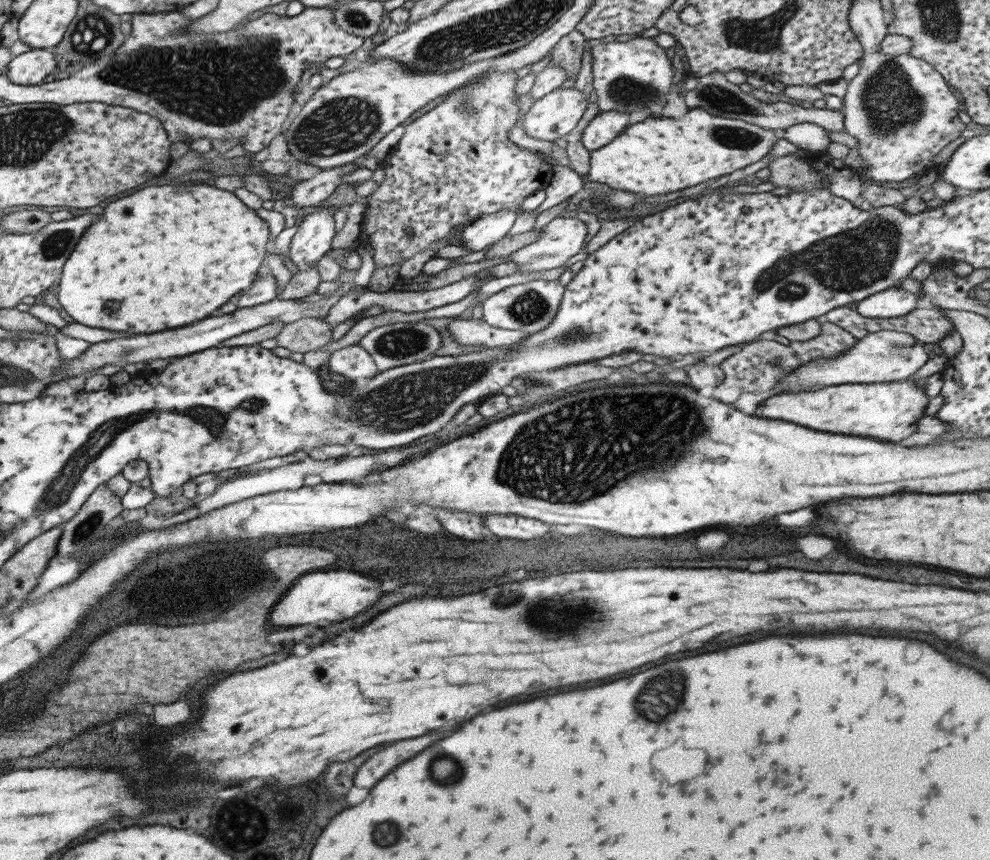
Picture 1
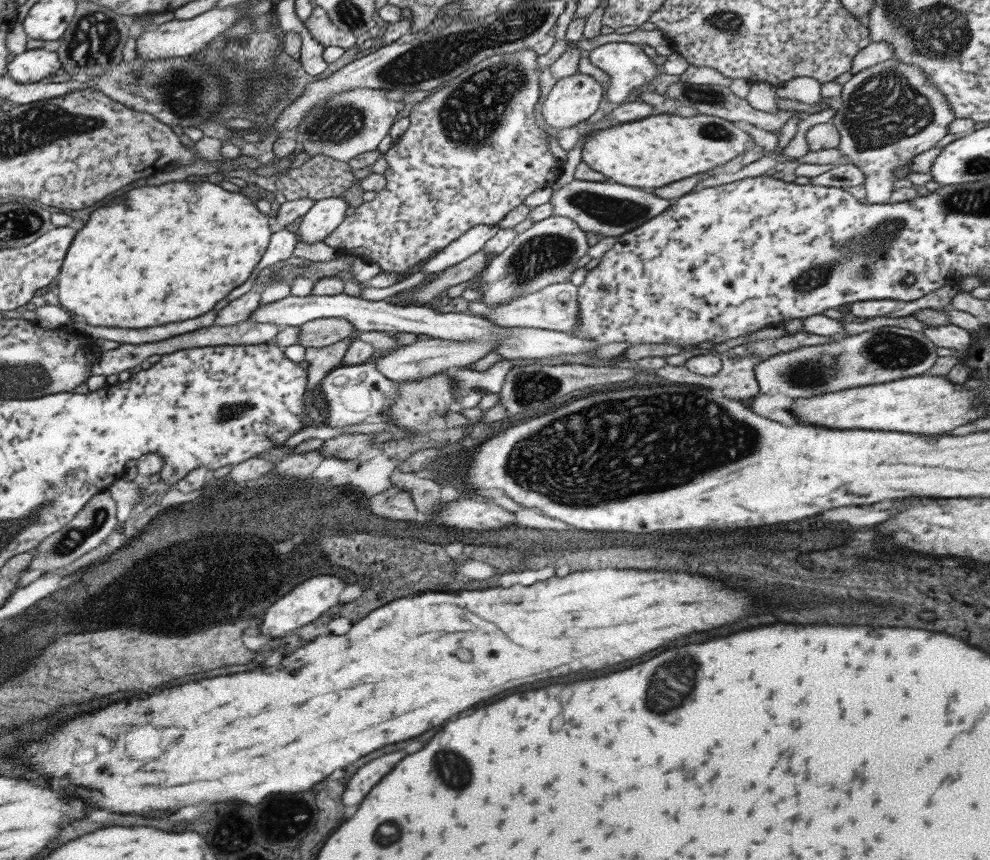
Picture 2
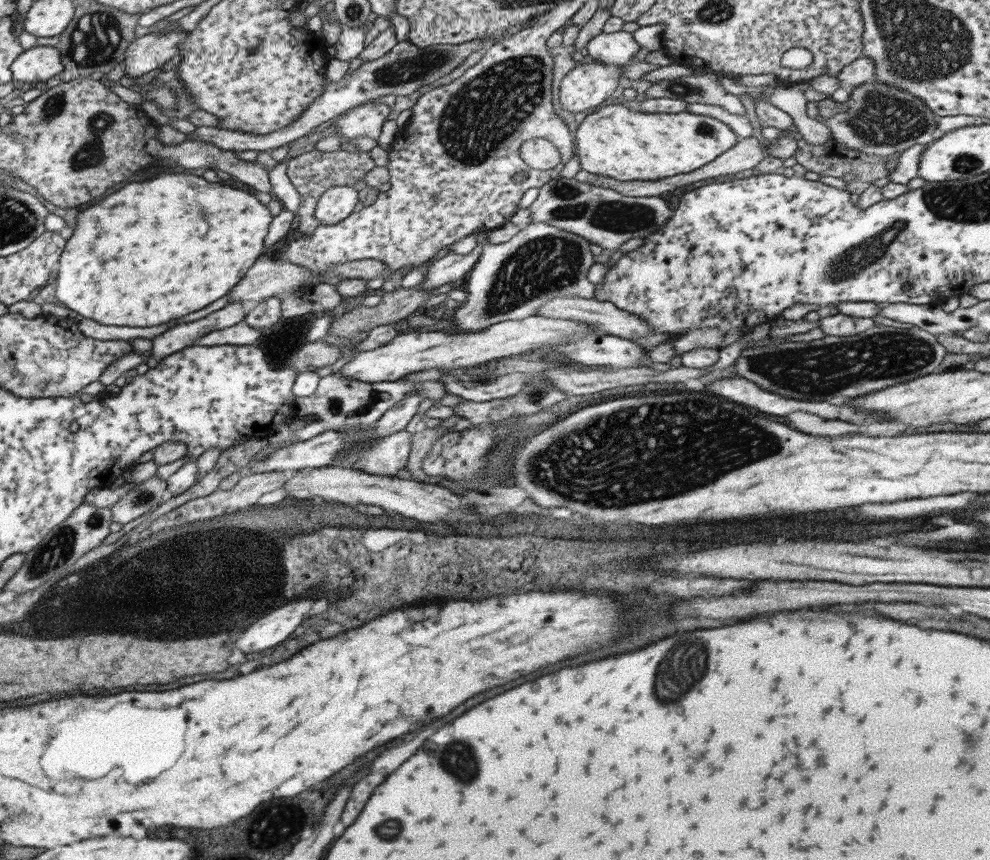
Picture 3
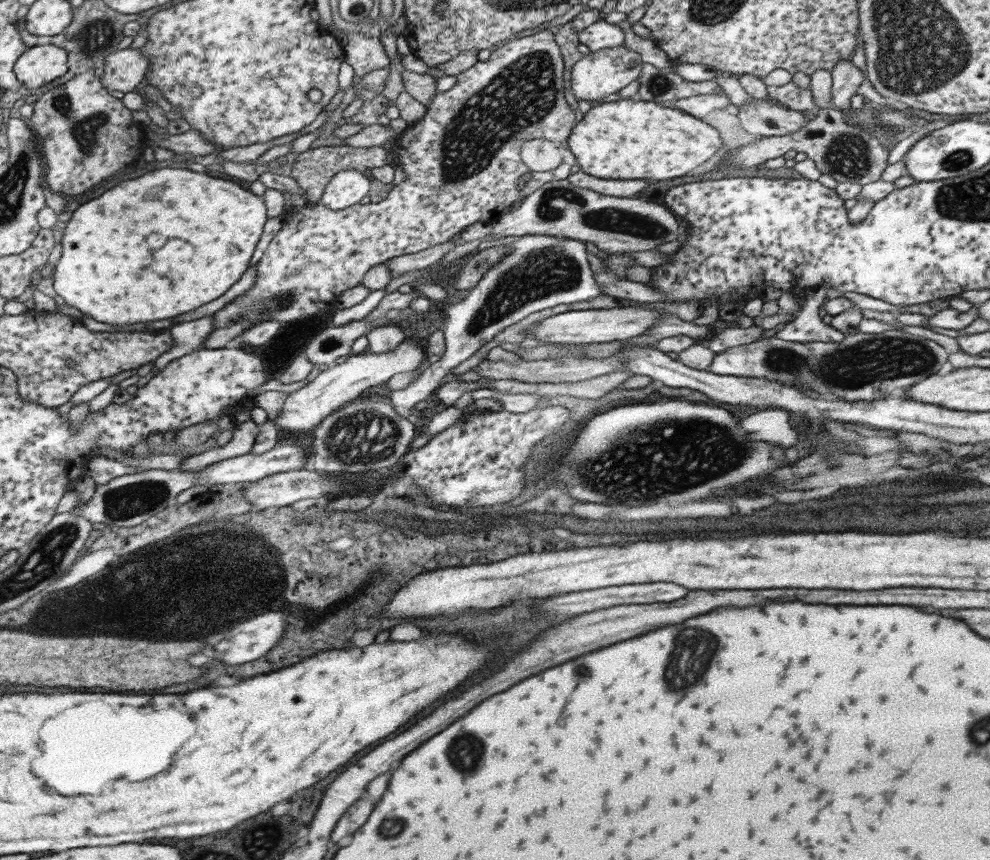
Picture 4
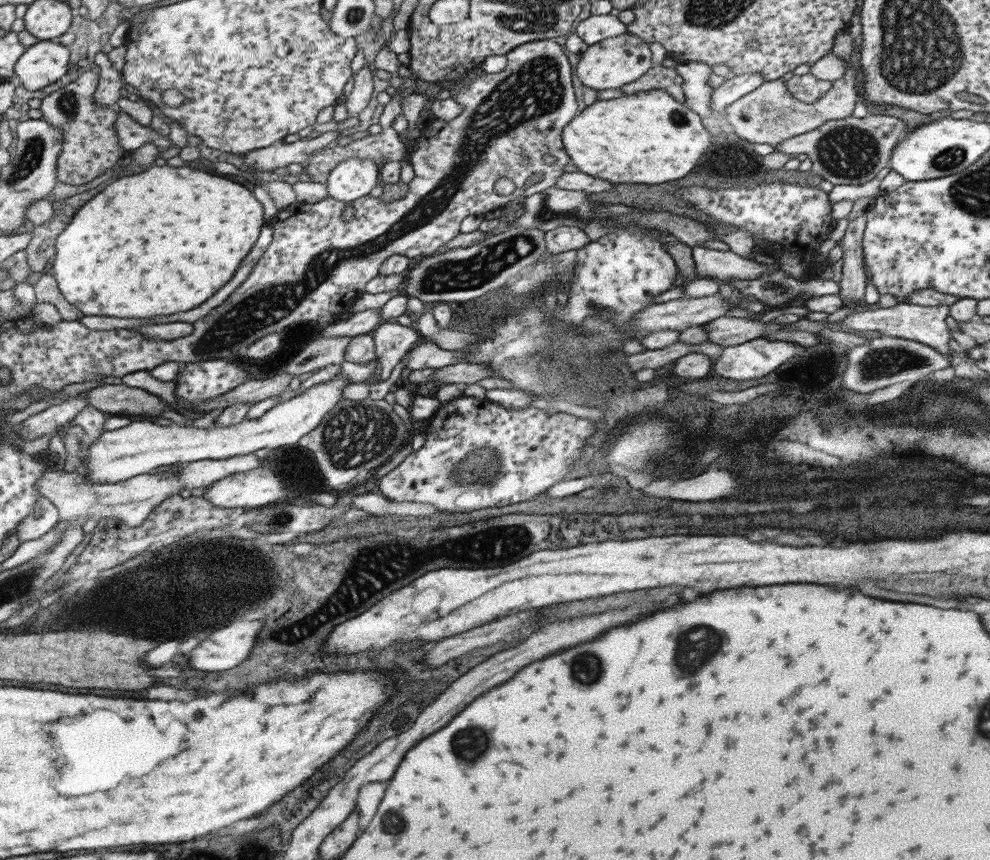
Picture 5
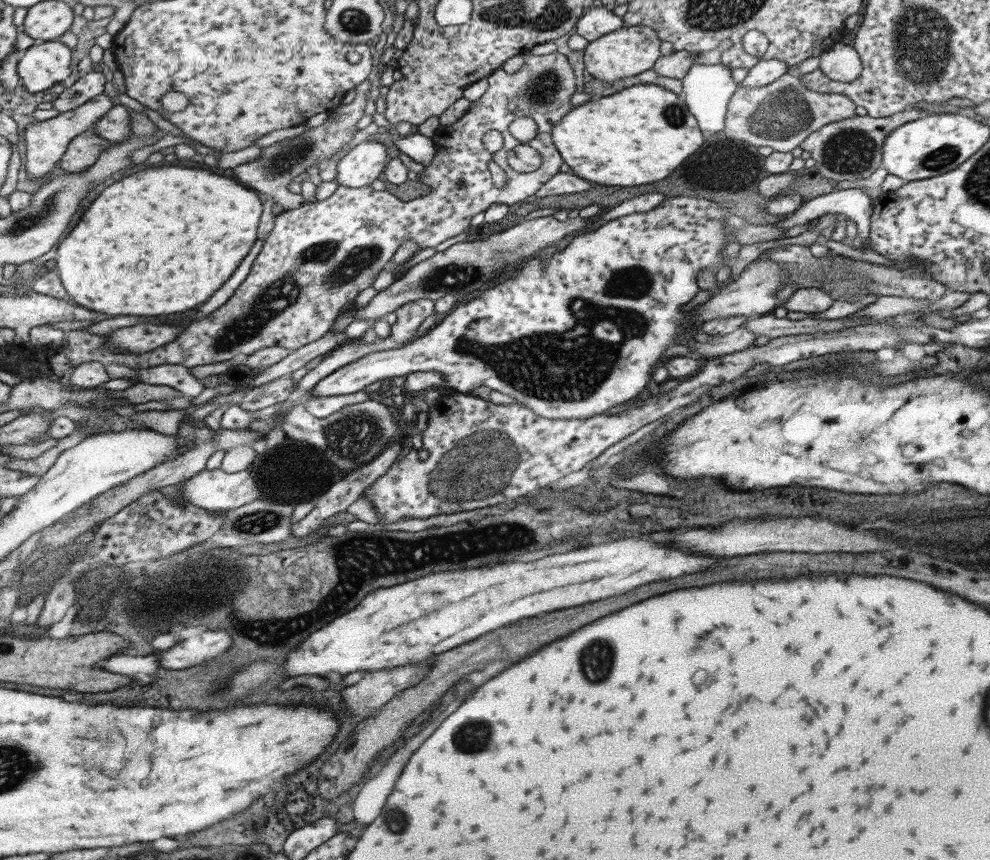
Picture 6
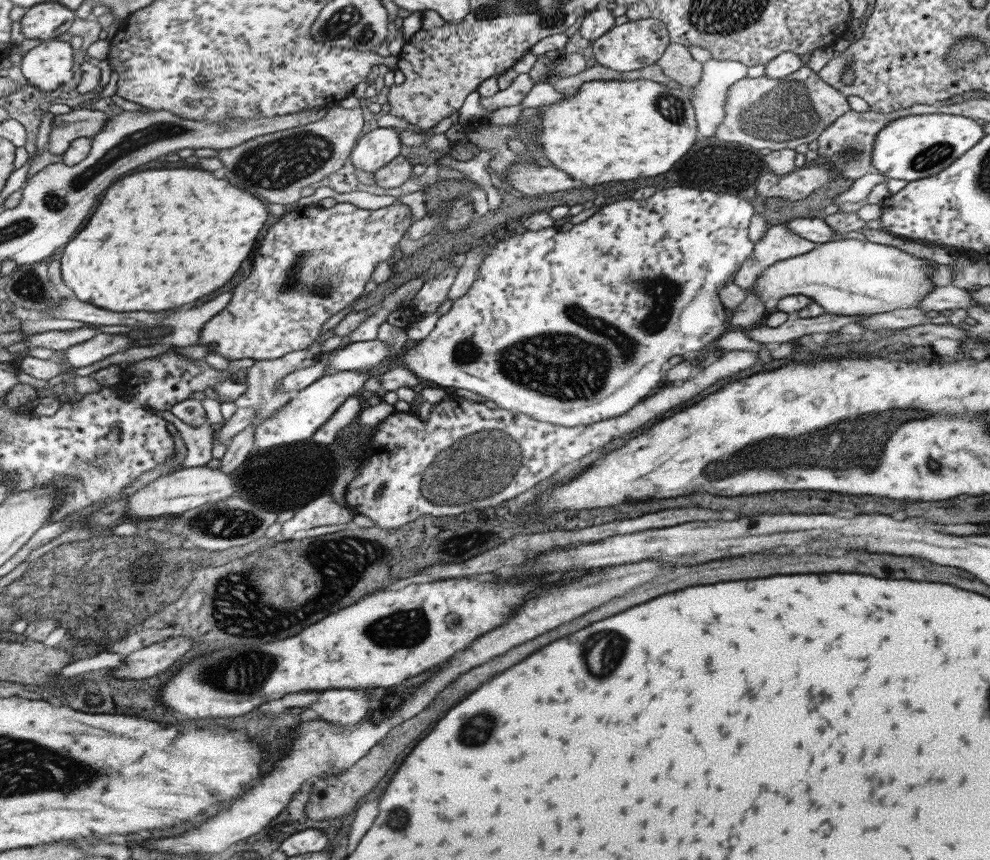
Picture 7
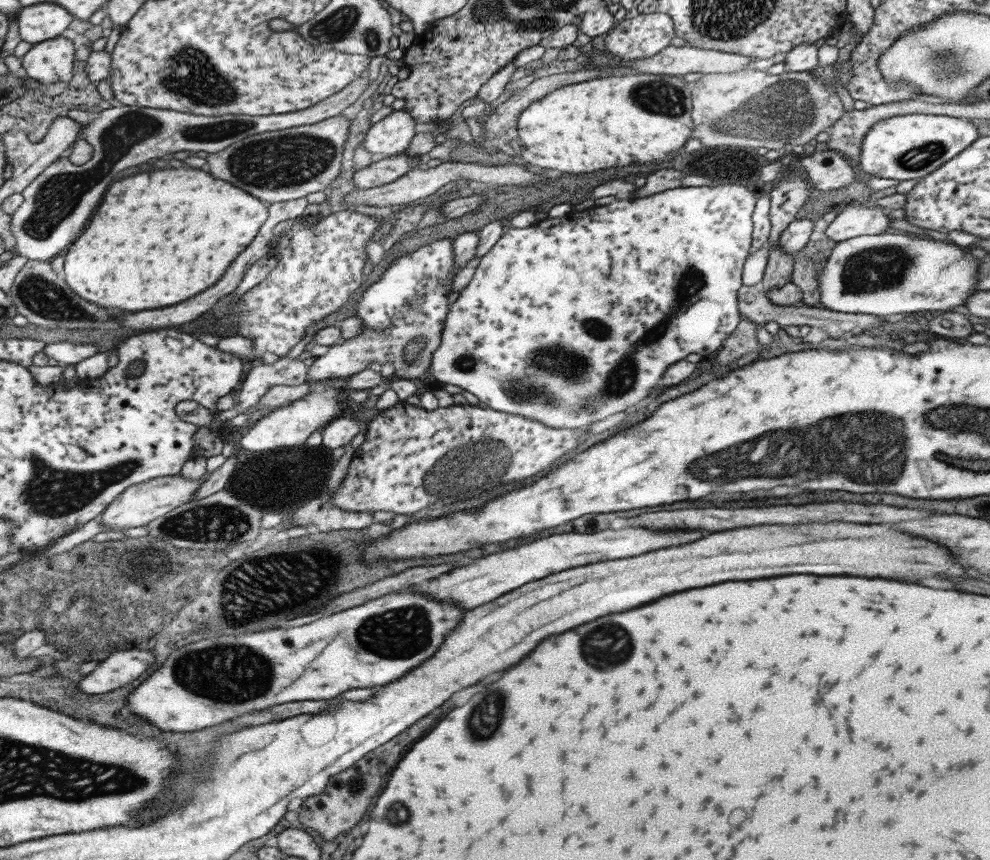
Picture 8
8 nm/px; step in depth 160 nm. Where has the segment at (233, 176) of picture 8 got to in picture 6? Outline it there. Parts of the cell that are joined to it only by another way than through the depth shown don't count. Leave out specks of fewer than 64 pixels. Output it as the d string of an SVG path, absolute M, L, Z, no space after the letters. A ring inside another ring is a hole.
M367 79L354 86L355 98L349 104L339 104L339 107L334 110L337 113L335 120L329 119L327 112L327 119L321 125L316 128L307 128L297 137L283 139L278 143L261 147L260 159L234 166L230 172L244 186L255 189L255 192L262 198L271 198L274 203L281 205L283 209L297 208L303 200L300 195L291 194L287 190L287 184L306 176L305 170L308 166L311 166L311 164L317 165L321 160L327 161L341 146L345 146L351 140L351 135L357 130L355 123L364 115L365 97L369 92L369 86L371 86L371 83Z

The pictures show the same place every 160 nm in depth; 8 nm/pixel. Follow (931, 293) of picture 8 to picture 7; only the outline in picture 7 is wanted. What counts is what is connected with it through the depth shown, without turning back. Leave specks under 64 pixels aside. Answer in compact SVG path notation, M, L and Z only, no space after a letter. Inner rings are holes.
M849 235L844 239L816 244L809 252L799 256L792 256L785 260L776 260L767 265L747 288L752 290L757 299L764 303L768 312L774 302L783 297L801 294L816 302L824 313L835 316L863 316L876 313L893 312L905 308L918 308L919 302L934 287L929 281L929 273L925 264L934 263L927 259L919 259L899 249L867 241L857 235Z

